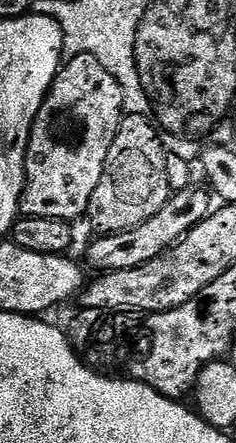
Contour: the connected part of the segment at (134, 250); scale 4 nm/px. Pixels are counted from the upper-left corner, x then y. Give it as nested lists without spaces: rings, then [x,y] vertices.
[[[192,186],[172,194],[163,209],[157,211],[157,214],[144,224],[137,225],[127,232],[113,233],[111,236],[100,235],[93,239],[95,241],[87,248],[87,260],[96,268],[94,271],[102,274],[136,268],[148,264],[167,249],[174,248],[185,234],[189,234],[189,230],[193,230],[193,226],[197,226],[213,211],[212,193],[206,187],[203,188]]]

